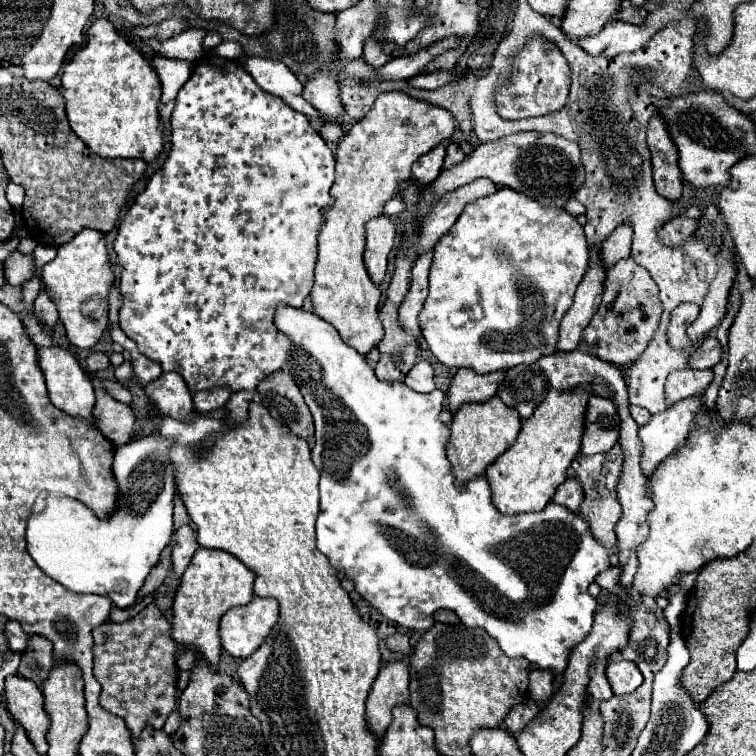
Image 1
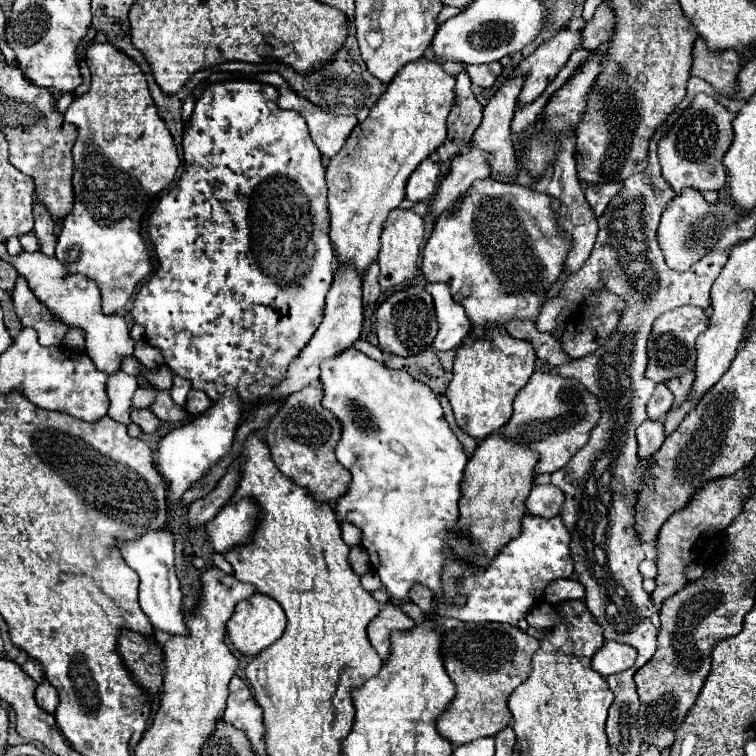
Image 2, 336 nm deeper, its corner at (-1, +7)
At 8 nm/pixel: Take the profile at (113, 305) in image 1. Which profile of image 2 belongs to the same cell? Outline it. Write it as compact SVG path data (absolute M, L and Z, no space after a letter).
M165 364L161 365L161 369L158 369L153 373L143 366L141 374L143 374L148 381L150 381L154 386L157 386L159 389L168 391L172 386L173 373Z

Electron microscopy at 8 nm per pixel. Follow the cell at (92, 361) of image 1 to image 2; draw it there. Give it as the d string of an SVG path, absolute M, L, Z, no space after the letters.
M127 356L125 360L123 360L123 364L121 364L121 370L125 372L125 374L131 374L131 376L137 376L139 372L141 372L141 362L135 358L135 356Z

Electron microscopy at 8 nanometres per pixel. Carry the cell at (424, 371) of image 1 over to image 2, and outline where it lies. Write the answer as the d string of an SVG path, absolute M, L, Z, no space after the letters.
M429 282L425 290L433 296L439 322L439 334L435 336L433 346L437 350L451 350L459 346L463 338L471 334L471 322L465 314L465 308L453 300L449 286L443 282Z

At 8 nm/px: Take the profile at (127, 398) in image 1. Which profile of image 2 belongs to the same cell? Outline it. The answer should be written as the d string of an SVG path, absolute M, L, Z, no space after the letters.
M133 410L131 412L131 420L141 428L143 434L153 434L161 426L159 418L151 410Z

